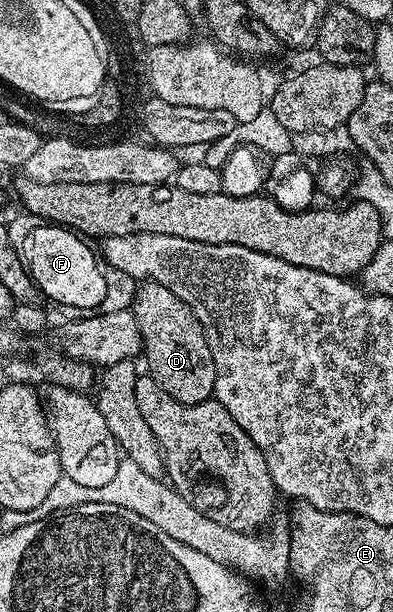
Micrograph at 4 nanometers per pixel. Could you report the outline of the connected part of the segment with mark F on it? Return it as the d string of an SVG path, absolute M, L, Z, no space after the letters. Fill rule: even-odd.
M42 224L35 228L35 232L31 232L31 236L27 236L27 240L23 240L21 253L25 265L46 299L53 302L59 298L69 304L87 306L95 304L101 298L103 282L99 278L99 266L104 264L105 259L88 244L90 245L82 235L67 230L64 226L52 224Z

